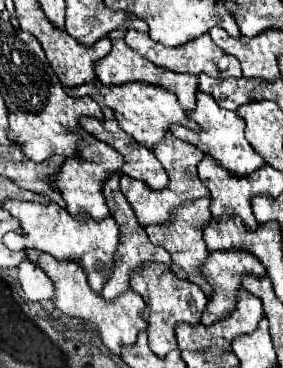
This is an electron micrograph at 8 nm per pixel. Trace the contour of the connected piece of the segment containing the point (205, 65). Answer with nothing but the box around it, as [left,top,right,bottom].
[125,29,241,77]

